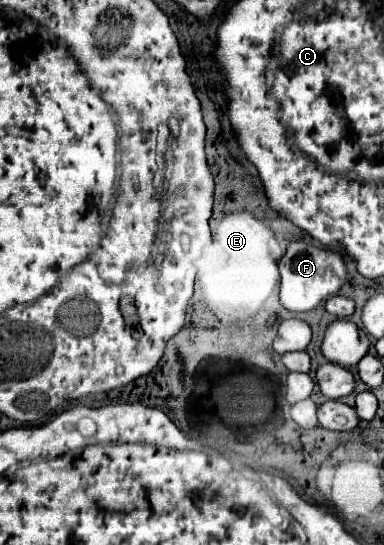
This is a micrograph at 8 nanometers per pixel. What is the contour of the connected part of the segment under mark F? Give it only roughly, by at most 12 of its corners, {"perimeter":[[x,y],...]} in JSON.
{"perimeter":[[303,240],[279,260],[281,304],[307,312],[347,282],[337,250]]}

